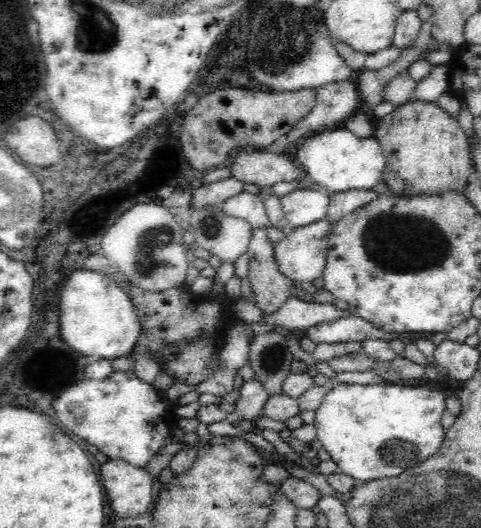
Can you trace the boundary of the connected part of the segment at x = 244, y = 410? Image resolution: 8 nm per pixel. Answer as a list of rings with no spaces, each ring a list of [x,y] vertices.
[[[258,379],[244,380],[239,391],[240,397],[235,402],[235,410],[232,413],[228,413],[225,418],[234,426],[237,426],[240,419],[256,419],[260,415],[260,412],[262,412],[267,398],[264,385]]]

